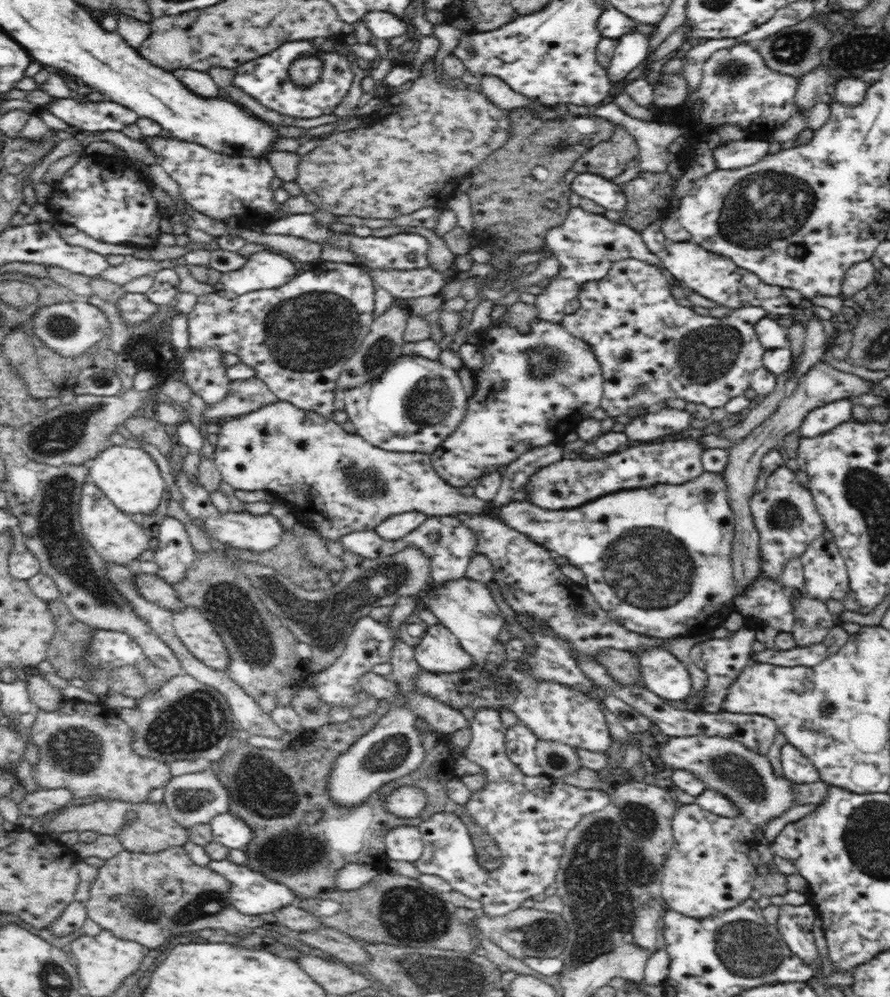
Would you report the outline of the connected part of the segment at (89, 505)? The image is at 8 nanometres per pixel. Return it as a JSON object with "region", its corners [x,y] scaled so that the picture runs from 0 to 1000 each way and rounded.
{"region":[[[97,482],[92,488],[89,504],[89,519],[92,534],[101,548],[115,558],[119,564],[128,564],[131,567],[142,567],[146,563],[155,562],[167,550],[169,542],[160,530],[137,514],[106,484]]]}

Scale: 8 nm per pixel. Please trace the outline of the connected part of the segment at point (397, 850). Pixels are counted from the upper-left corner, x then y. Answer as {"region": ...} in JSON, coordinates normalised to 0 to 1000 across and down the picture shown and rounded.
{"region":[[[447,828],[438,832],[430,843],[435,861],[464,866],[474,859],[476,846],[469,828]]]}

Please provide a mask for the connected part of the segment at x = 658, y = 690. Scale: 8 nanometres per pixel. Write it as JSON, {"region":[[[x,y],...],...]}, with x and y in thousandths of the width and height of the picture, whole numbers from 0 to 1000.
{"region":[[[739,648],[717,654],[712,658],[719,665],[720,682],[724,682],[728,692],[747,704],[764,703],[775,698],[775,676],[769,666],[751,654],[749,650]]]}

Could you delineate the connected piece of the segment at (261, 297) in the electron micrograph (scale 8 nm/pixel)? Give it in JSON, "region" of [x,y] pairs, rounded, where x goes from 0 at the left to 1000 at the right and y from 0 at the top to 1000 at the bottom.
{"region":[[[360,261],[312,290],[287,291],[262,300],[243,293],[225,296],[210,316],[212,346],[220,350],[245,348],[249,355],[266,355],[270,363],[284,369],[288,378],[300,385],[312,401],[373,420],[376,413],[373,404],[379,398],[378,381],[420,323],[424,289],[407,267]]]}

